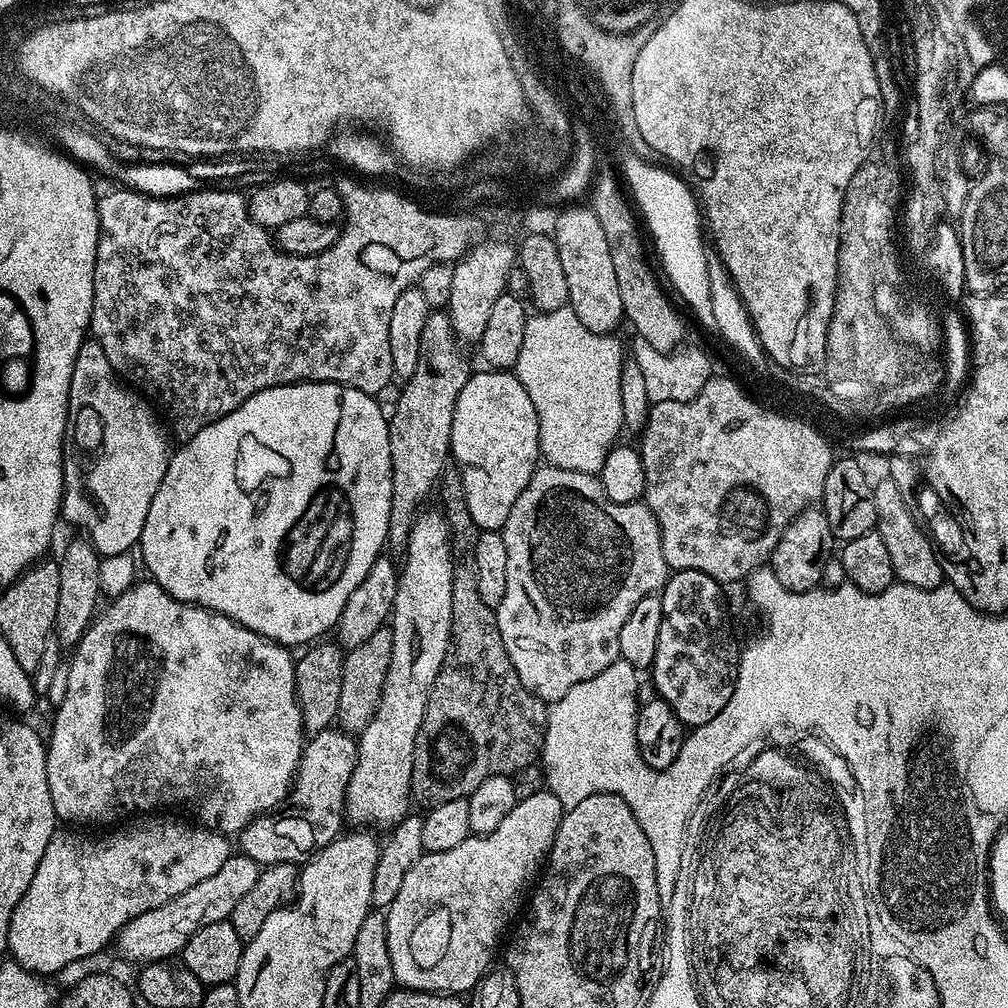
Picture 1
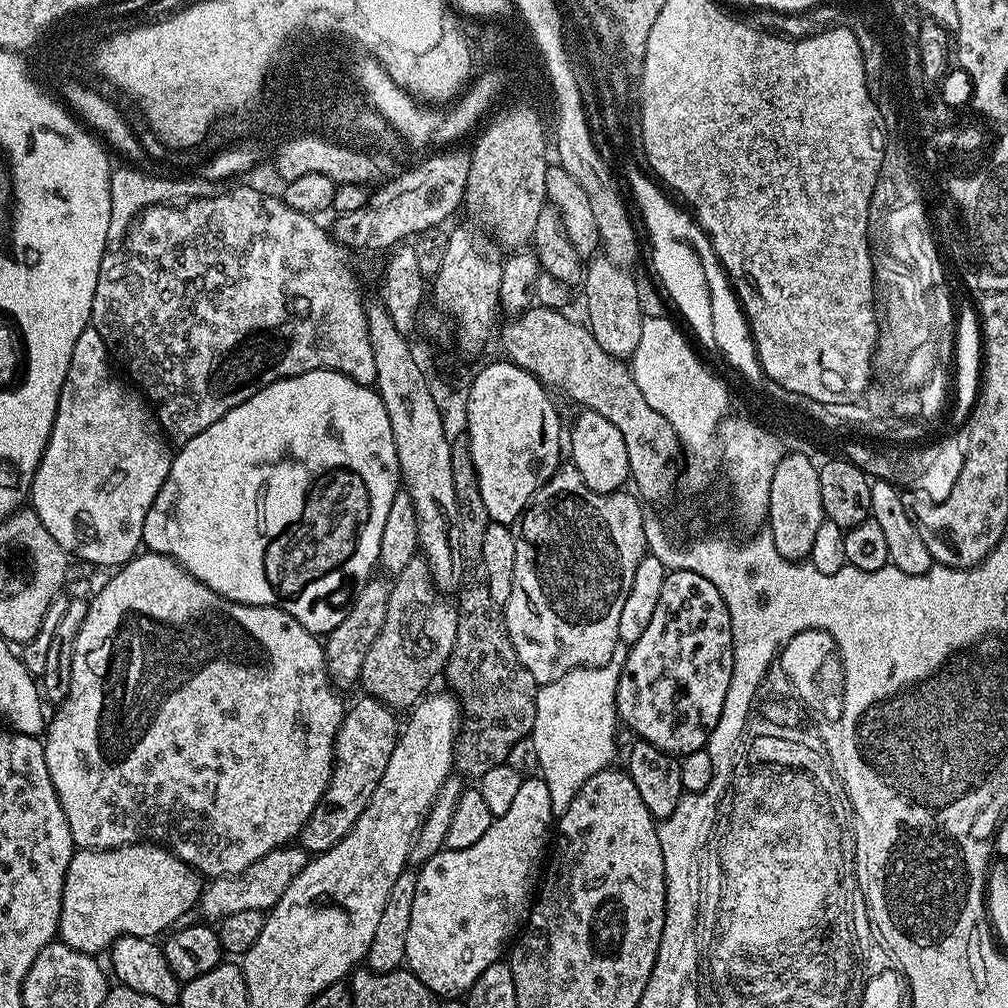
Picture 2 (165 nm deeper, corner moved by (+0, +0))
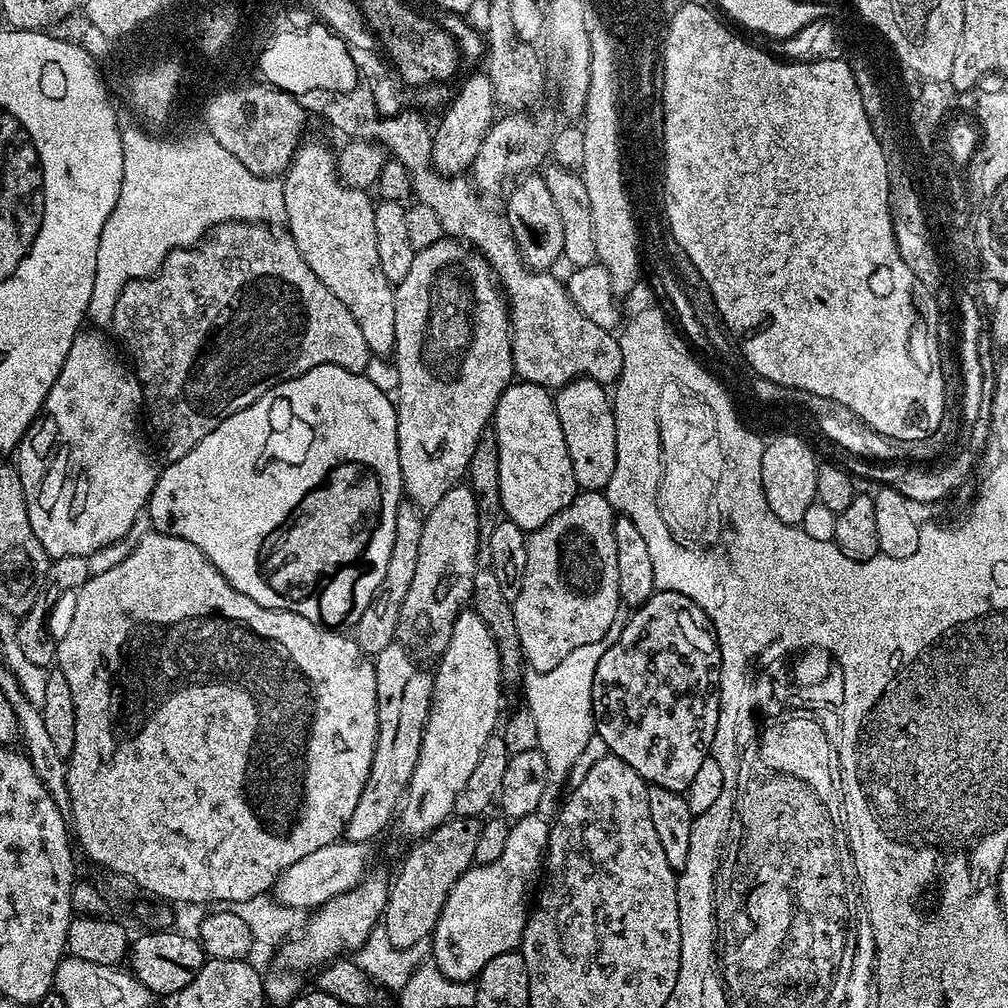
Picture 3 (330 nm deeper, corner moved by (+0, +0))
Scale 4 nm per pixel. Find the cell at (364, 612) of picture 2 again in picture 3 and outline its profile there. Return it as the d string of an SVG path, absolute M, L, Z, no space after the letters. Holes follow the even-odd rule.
M402 502L396 511L394 522L394 546L390 546L390 562L386 562L386 575L366 610L362 610L362 618L354 625L354 639L365 656L376 657L396 640L398 626L398 610L402 606L402 598L406 598L406 590L410 590L410 581L414 578L415 564L418 563L418 545L422 539L424 516L421 509L407 502Z

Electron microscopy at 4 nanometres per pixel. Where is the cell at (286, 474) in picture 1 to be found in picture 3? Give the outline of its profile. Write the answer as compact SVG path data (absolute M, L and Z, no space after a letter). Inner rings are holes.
M333 364L326 366L318 366L314 370L310 370L306 374L302 374L293 380L282 382L278 386L271 388L266 394L262 394L262 398L258 398L258 402L254 402L250 406L246 406L242 410L238 410L234 414L230 414L230 418L226 418L218 426L214 426L214 430L210 430L210 434L206 434L206 438L202 438L202 442L198 442L198 446L194 446L194 450L190 450L190 454L186 454L182 458L171 461L161 471L160 476L156 479L156 485L152 491L152 496L148 499L148 507L146 514L152 519L152 526L155 531L166 534L167 536L177 536L186 542L190 542L194 546L198 546L198 550L202 550L202 554L206 554L206 558L221 572L230 582L230 586L234 586L234 590L238 590L242 594L246 594L254 602L258 602L258 606L266 606L267 608L281 608L287 612L294 614L302 614L302 618L310 618L310 622L322 624L325 628L333 630L343 629L343 624L354 626L358 622L358 618L362 618L362 610L366 610L366 606L370 606L370 602L374 598L374 594L378 590L378 586L382 582L382 577L386 575L386 562L390 562L390 546L394 546L394 522L396 521L396 511L402 503L404 496L404 483L402 482L402 474L398 466L398 430L396 429L396 406L393 397L387 392L378 390L378 386L374 386L374 382L370 382L367 375L351 372L345 368L339 368Z

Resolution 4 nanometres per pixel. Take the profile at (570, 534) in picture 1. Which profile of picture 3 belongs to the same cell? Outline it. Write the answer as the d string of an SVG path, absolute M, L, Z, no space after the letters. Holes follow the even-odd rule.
M580 490L565 508L558 510L558 514L528 536L526 574L518 598L512 601L512 609L518 626L520 650L531 671L554 670L570 650L601 643L605 639L603 636L613 631L616 611L622 608L618 590L618 552L614 546L616 518L617 513L603 491Z

